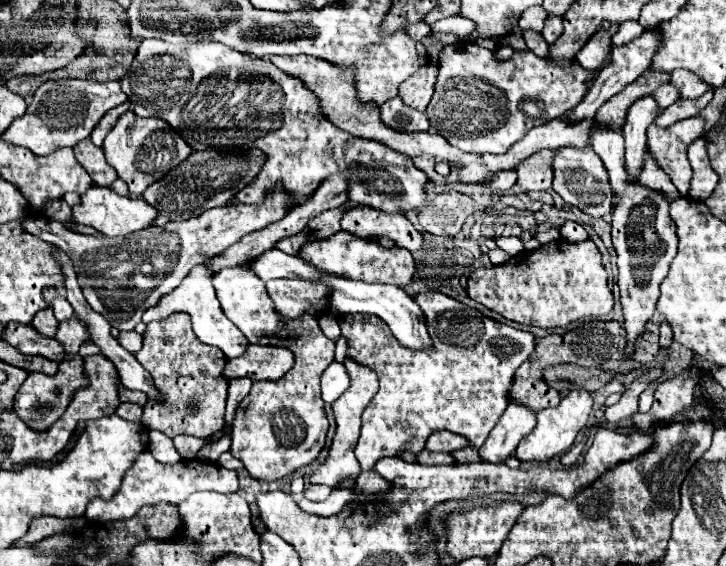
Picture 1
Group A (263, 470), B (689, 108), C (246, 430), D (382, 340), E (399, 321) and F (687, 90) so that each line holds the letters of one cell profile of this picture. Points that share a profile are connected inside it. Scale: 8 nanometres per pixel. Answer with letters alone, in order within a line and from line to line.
A C
B
D
E
F

